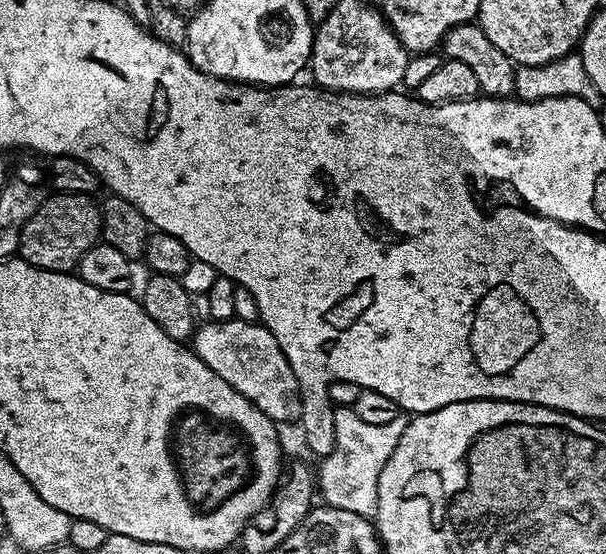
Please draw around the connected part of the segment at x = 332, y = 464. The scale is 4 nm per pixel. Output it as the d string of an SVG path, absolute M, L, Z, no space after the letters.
M351 406L333 409L330 414L330 449L323 455L320 474L318 470L319 497L329 506L371 519L378 504L378 476L382 476L390 452L398 448L405 425L405 419L400 416L390 420L390 424L366 424Z

